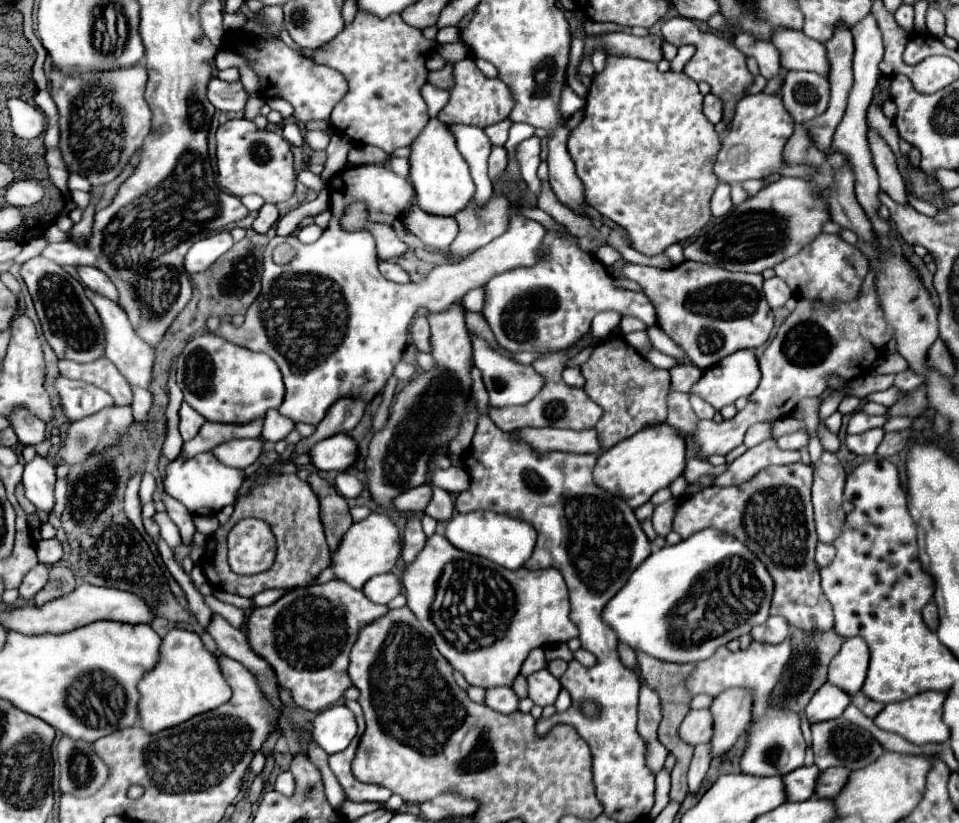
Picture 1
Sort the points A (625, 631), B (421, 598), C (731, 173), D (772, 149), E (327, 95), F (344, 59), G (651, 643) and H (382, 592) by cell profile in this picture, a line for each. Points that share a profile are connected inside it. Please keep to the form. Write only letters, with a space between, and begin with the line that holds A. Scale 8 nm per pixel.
A G
B
C D
E
F
H

